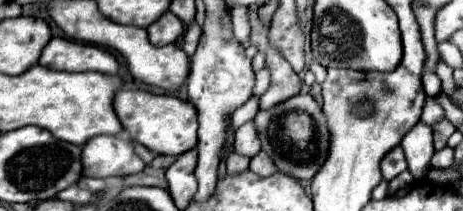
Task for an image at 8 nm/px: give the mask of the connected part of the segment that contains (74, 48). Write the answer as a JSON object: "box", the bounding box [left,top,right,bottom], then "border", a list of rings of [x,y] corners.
{"box":[38,38,118,76],"border":[[[52,38],[42,50],[38,64],[62,72],[94,70],[106,76],[114,76],[118,72],[118,62],[110,52],[66,38]]]}

